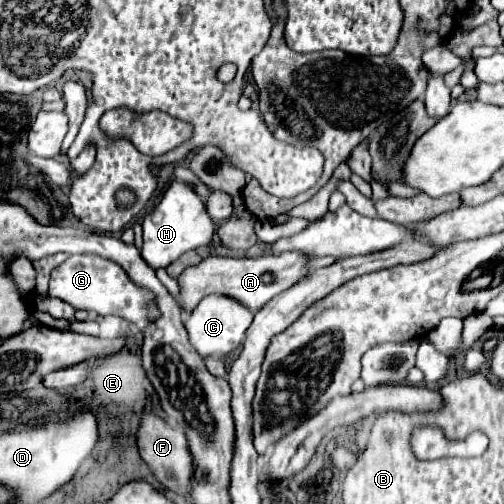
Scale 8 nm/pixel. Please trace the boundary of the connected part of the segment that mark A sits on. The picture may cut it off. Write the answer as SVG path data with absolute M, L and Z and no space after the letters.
M283 252L279 256L259 256L259 258L207 256L197 266L189 266L185 272L179 274L177 282L181 290L181 308L185 312L191 312L203 296L223 294L237 300L251 312L257 312L273 296L291 288L291 284L295 284L305 274L309 274L305 264L307 264L307 258L299 252Z

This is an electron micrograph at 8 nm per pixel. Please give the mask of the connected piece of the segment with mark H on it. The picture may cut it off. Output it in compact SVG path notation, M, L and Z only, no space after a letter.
M173 180L165 190L157 208L145 216L143 220L143 250L141 256L151 268L167 268L181 254L195 250L199 246L207 246L213 240L213 232L217 224L211 220L205 208L205 200L195 192L195 186Z

